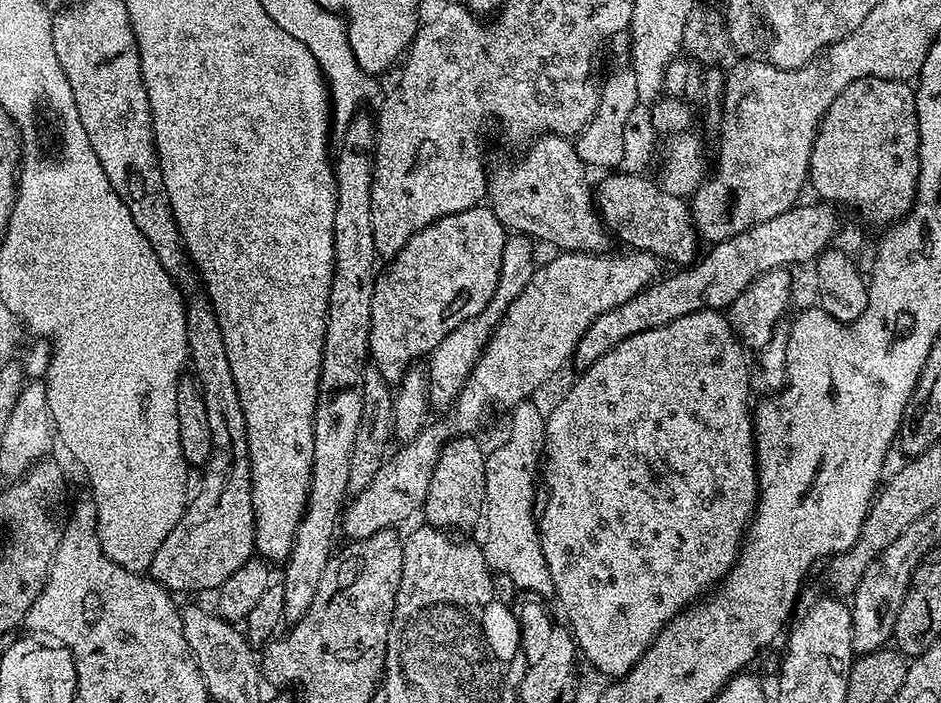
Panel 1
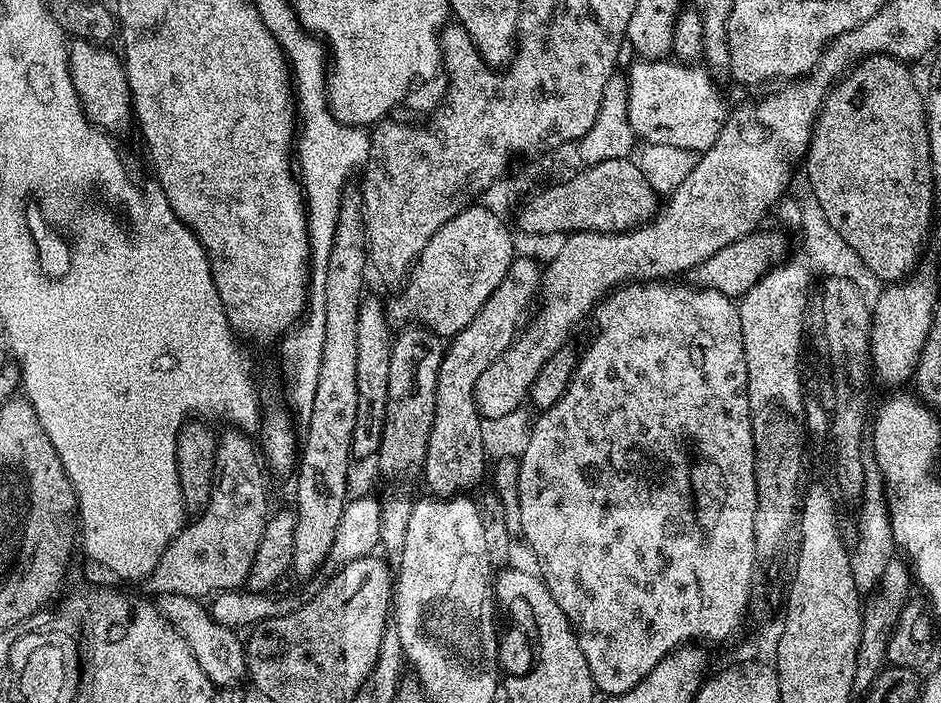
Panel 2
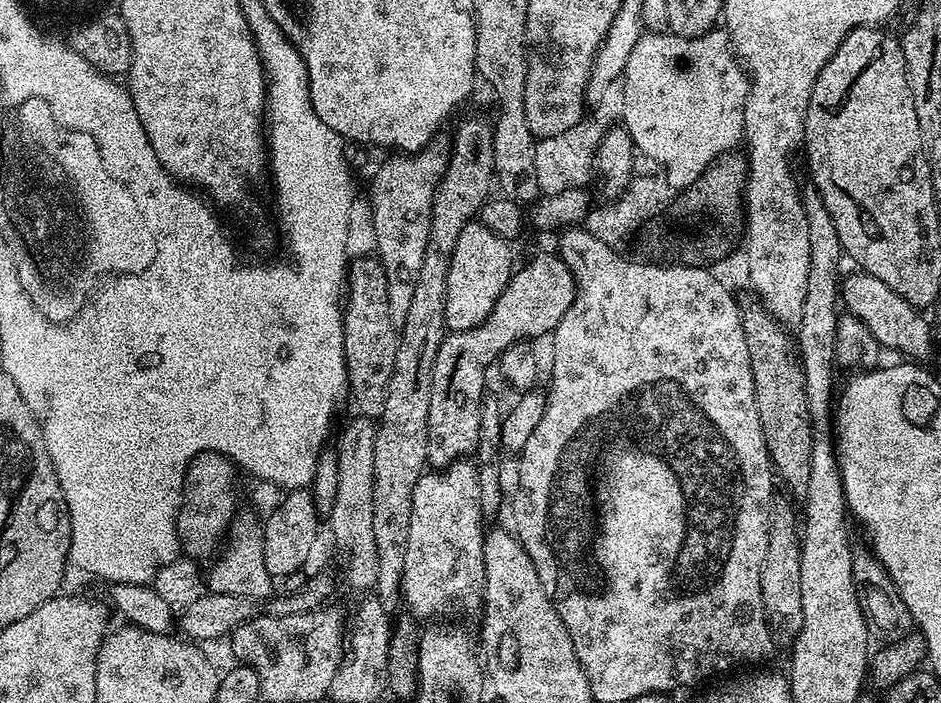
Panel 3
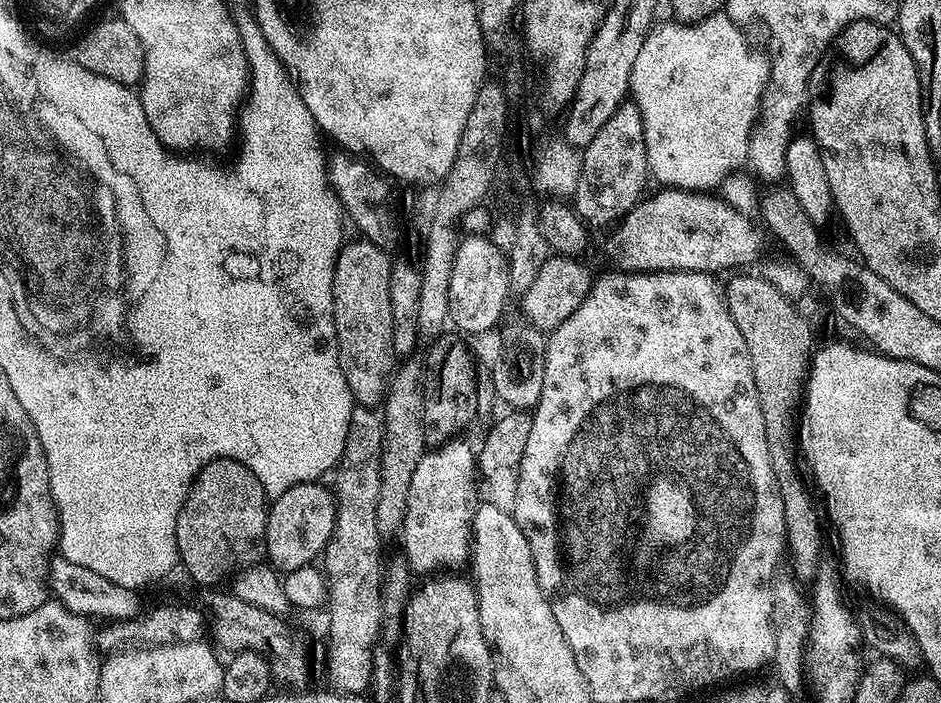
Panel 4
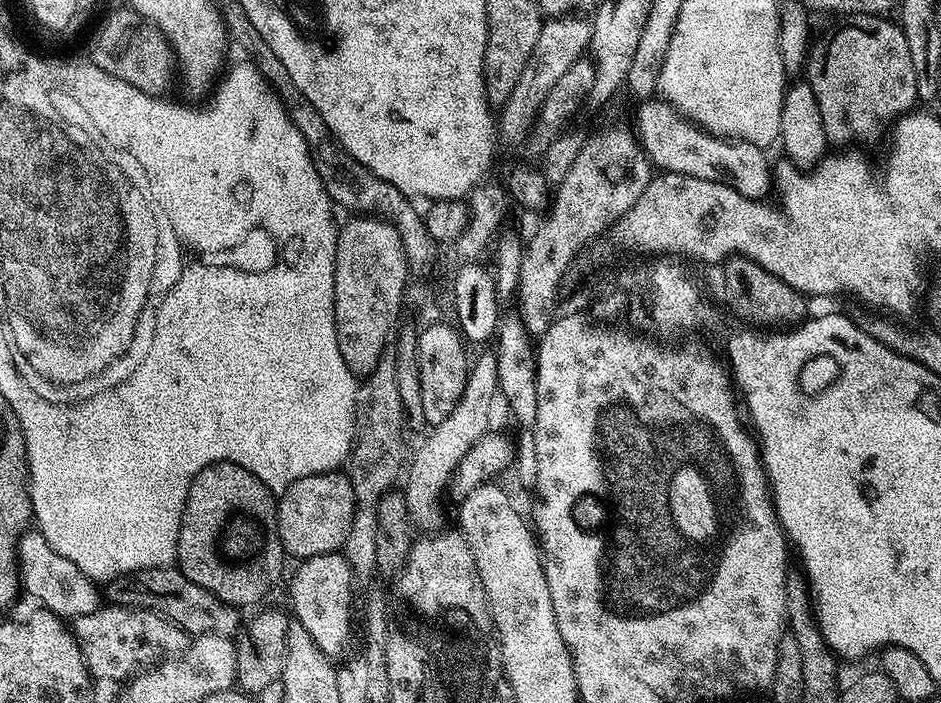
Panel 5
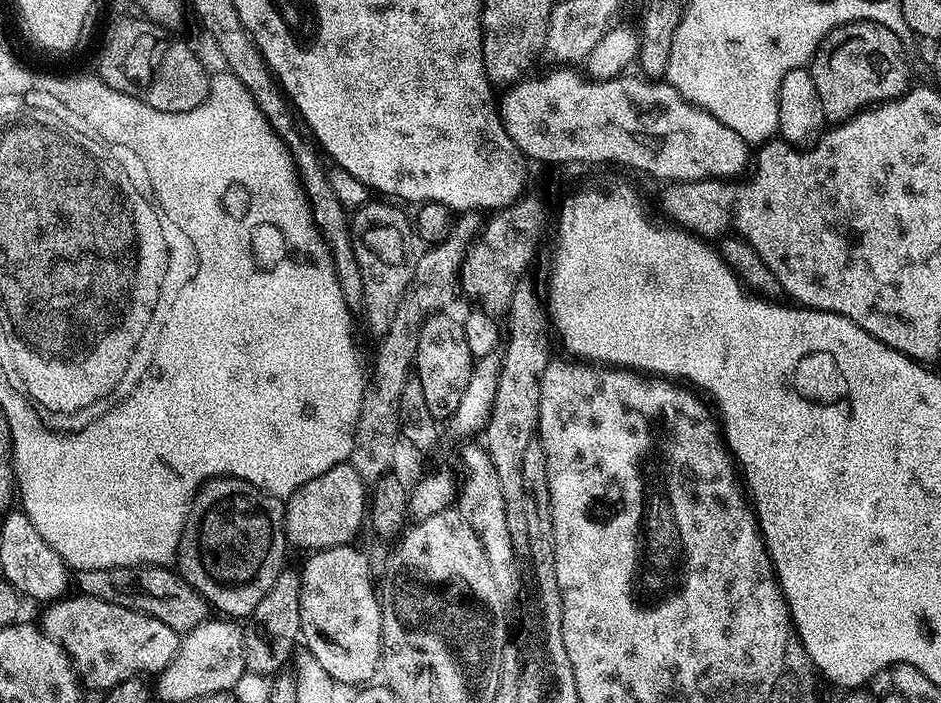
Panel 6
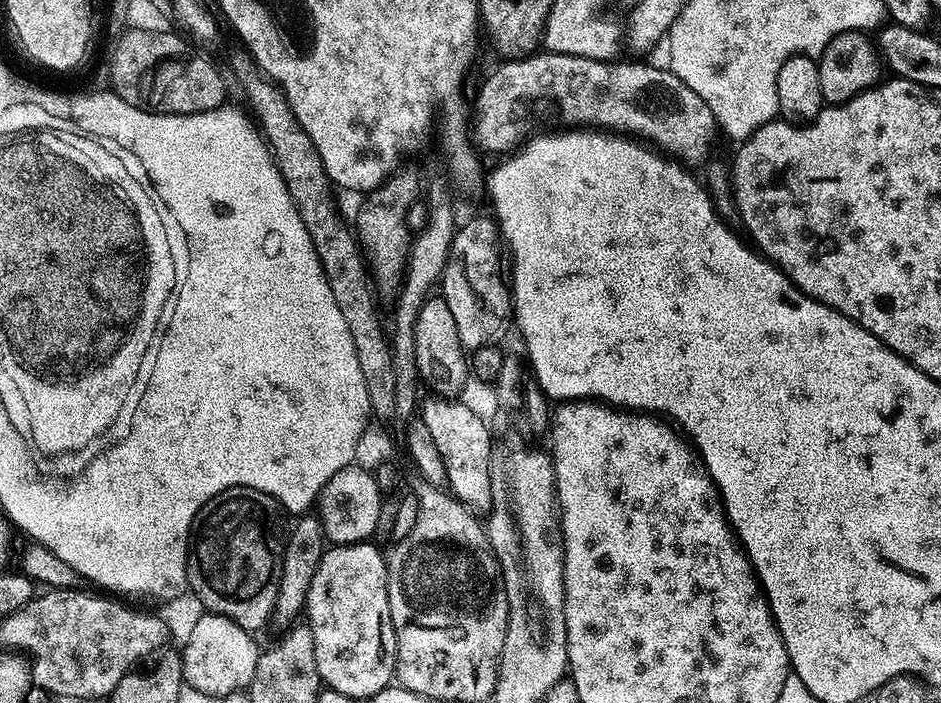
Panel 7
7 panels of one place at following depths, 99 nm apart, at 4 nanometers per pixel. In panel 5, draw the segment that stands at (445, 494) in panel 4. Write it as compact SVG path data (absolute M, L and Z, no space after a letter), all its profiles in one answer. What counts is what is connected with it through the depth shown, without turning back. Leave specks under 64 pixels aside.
M484 352L480 357L471 361L468 377L466 378L466 390L462 390L462 398L458 398L458 406L454 406L454 410L450 413L450 418L446 418L446 422L435 425L431 429L432 432L420 445L416 448L416 453L411 453L410 463L406 468L406 476L408 472L408 485L402 488L402 493L408 504L408 513L411 516L411 523L420 530L436 530L441 527L440 524L440 495L445 495L447 486L452 480L454 470L458 466L458 462L462 462L462 458L466 458L466 450L470 450L470 446L474 446L474 442L478 442L483 436L487 436L490 431L488 423L492 420L492 403L498 400L498 358L496 352Z

